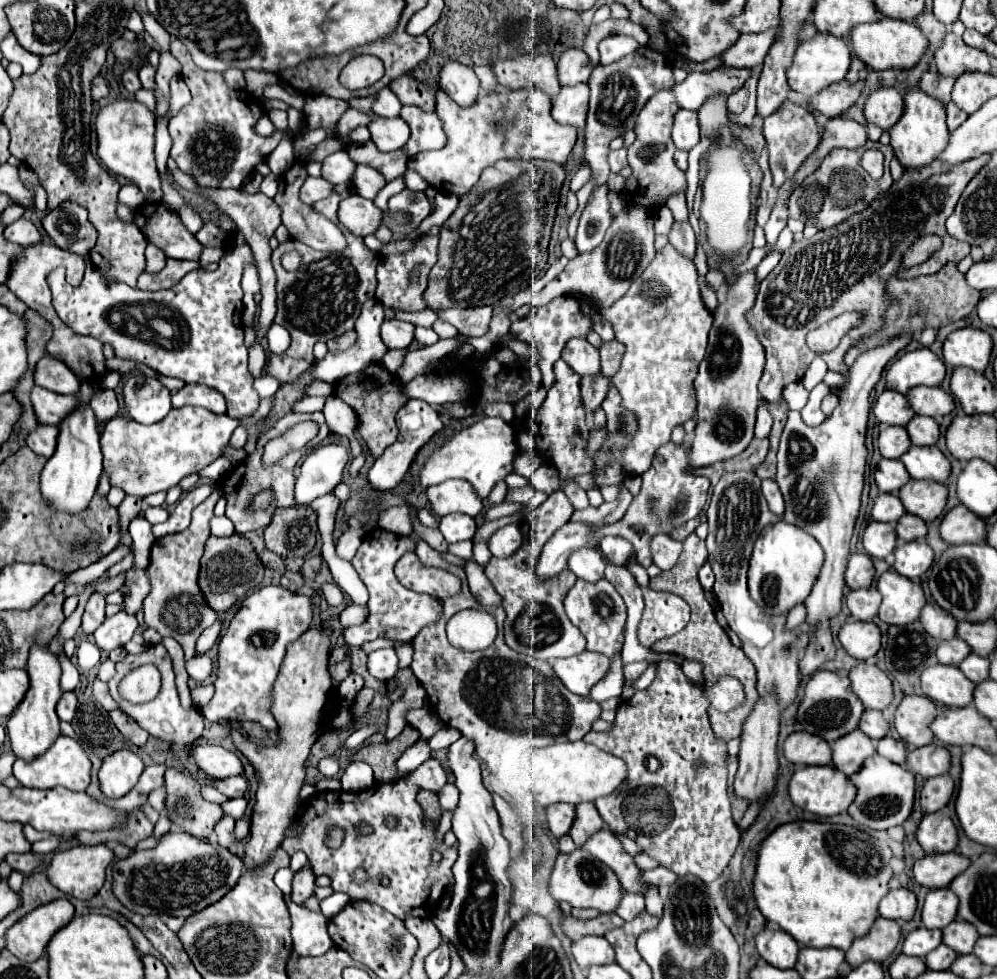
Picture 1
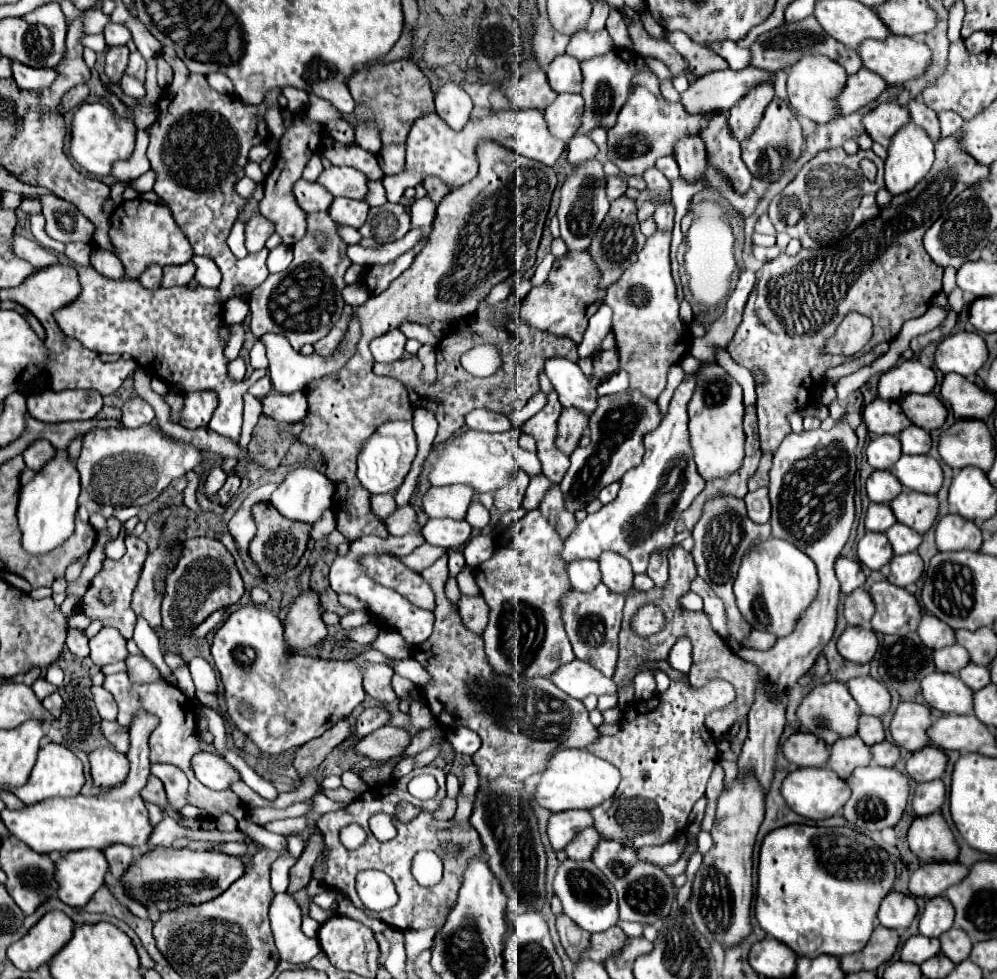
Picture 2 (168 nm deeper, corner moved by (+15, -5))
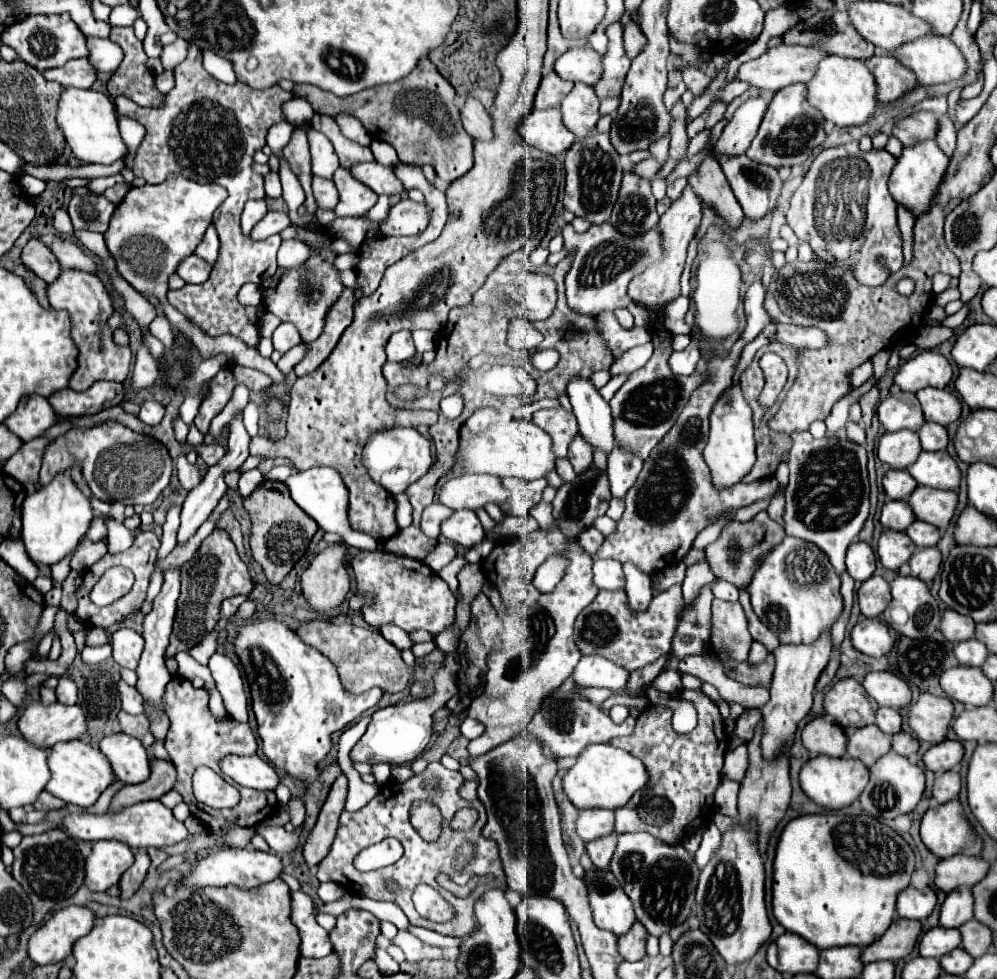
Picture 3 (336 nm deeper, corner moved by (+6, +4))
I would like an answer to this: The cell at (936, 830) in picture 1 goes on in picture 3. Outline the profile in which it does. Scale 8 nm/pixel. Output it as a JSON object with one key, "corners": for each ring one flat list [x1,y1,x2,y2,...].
{"corners":[[959,800,931,806,923,814,921,840,939,860,955,854,979,856,981,852,981,840,963,816]]}

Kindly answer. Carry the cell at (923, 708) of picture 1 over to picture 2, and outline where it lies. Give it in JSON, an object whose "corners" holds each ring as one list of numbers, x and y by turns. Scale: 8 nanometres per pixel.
{"corners":[[902,701,890,721,890,735,898,747,914,753,928,745,926,729,930,725,930,709,926,705]]}

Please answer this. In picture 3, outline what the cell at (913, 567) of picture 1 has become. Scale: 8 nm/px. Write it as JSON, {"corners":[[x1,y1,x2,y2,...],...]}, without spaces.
{"corners":[[937,546,933,548,919,548,913,558,909,560,909,566,911,566,911,576,931,584,933,578,937,576,939,572,939,566,941,566,941,552]]}

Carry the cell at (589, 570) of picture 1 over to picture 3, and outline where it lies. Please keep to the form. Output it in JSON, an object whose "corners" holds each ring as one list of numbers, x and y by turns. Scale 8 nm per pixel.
{"corners":[[595,560,593,564,595,584,605,590,623,590,625,588,625,574,621,562,613,560]]}

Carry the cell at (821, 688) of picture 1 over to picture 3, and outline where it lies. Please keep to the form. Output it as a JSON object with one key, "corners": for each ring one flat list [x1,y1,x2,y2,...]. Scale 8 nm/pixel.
{"corners":[[855,678,837,682,825,694,825,712,843,728,863,728,875,722,875,704]]}

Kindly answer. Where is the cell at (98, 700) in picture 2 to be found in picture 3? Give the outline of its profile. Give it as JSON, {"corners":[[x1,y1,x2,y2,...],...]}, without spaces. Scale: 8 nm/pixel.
{"corners":[[119,682,119,694,121,694,121,702,123,702,123,710,129,714,143,714,143,698,141,694,137,694,137,688]]}

